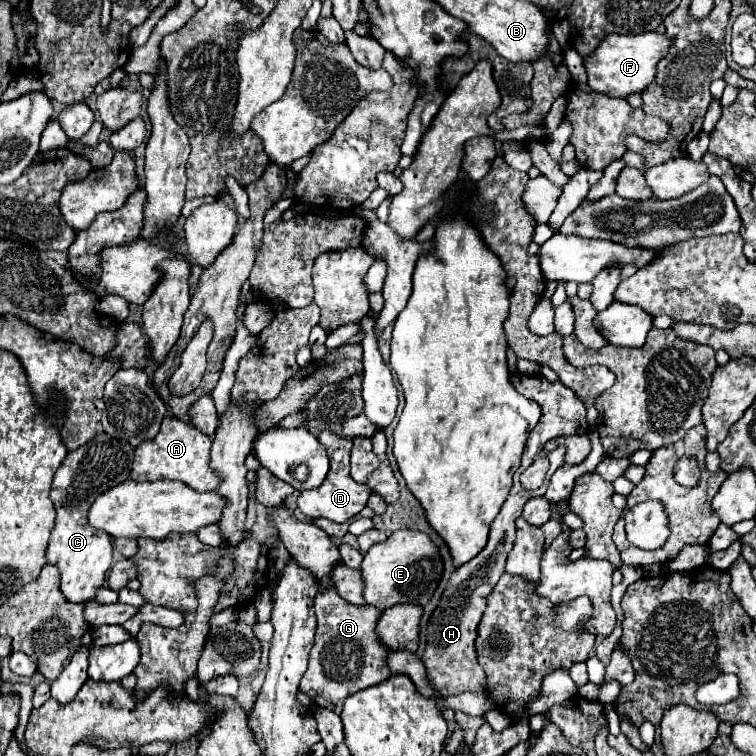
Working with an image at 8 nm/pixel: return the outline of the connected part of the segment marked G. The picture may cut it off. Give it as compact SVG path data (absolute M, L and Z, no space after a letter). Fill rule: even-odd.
M334 589L318 593L313 605L317 630L311 648L308 669L300 681L300 691L308 693L310 699L324 709L342 711L344 699L360 689L386 681L392 673L386 663L390 649L378 639L376 623L382 615L376 607L354 607L346 603Z

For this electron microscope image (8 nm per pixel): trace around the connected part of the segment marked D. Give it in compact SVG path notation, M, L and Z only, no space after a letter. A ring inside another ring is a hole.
M322 431L318 435L320 443L326 447L328 457L330 457L330 473L326 477L326 481L310 491L302 491L298 495L298 509L308 517L308 519L316 519L316 517L324 517L324 519L332 519L334 523L344 523L348 519L352 519L354 515L358 515L366 503L368 497L372 495L372 491L368 489L368 485L364 483L356 483L350 477L350 449L352 449L352 439L342 437L338 433L332 431Z

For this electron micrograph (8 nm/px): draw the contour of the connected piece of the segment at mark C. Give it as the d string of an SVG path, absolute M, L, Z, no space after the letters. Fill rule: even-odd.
M102 433L90 439L86 445L70 451L54 475L50 499L56 507L56 523L46 557L48 563L54 563L60 569L60 587L70 601L90 601L94 599L94 591L104 585L106 571L112 565L112 537L88 523L88 509L100 493L130 479L132 459L134 447L130 447L130 443Z

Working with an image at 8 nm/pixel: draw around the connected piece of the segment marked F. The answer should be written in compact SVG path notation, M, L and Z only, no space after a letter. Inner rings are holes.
M642 33L642 35L608 35L590 59L584 61L588 71L588 85L612 97L628 97L632 93L642 93L656 75L656 65L666 57L672 39L666 33Z

